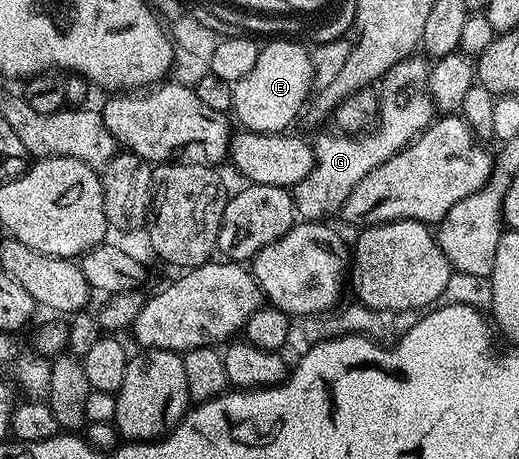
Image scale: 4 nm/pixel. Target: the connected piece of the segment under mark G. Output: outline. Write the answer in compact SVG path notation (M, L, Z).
M421 55L407 57L404 61L395 63L395 67L388 69L379 82L379 103L375 127L356 135L346 135L344 132L332 131L333 133L325 133L318 141L314 140L312 142L313 170L300 183L292 186L291 189L293 208L296 216L302 222L324 222L326 219L329 219L332 213L333 215L340 214L342 207L344 207L344 201L348 199L351 191L355 190L356 184L365 175L372 171L373 168L379 167L389 157L400 153L405 146L417 140L424 130L433 124L435 120L435 106L433 95L429 88L430 68L430 62Z

